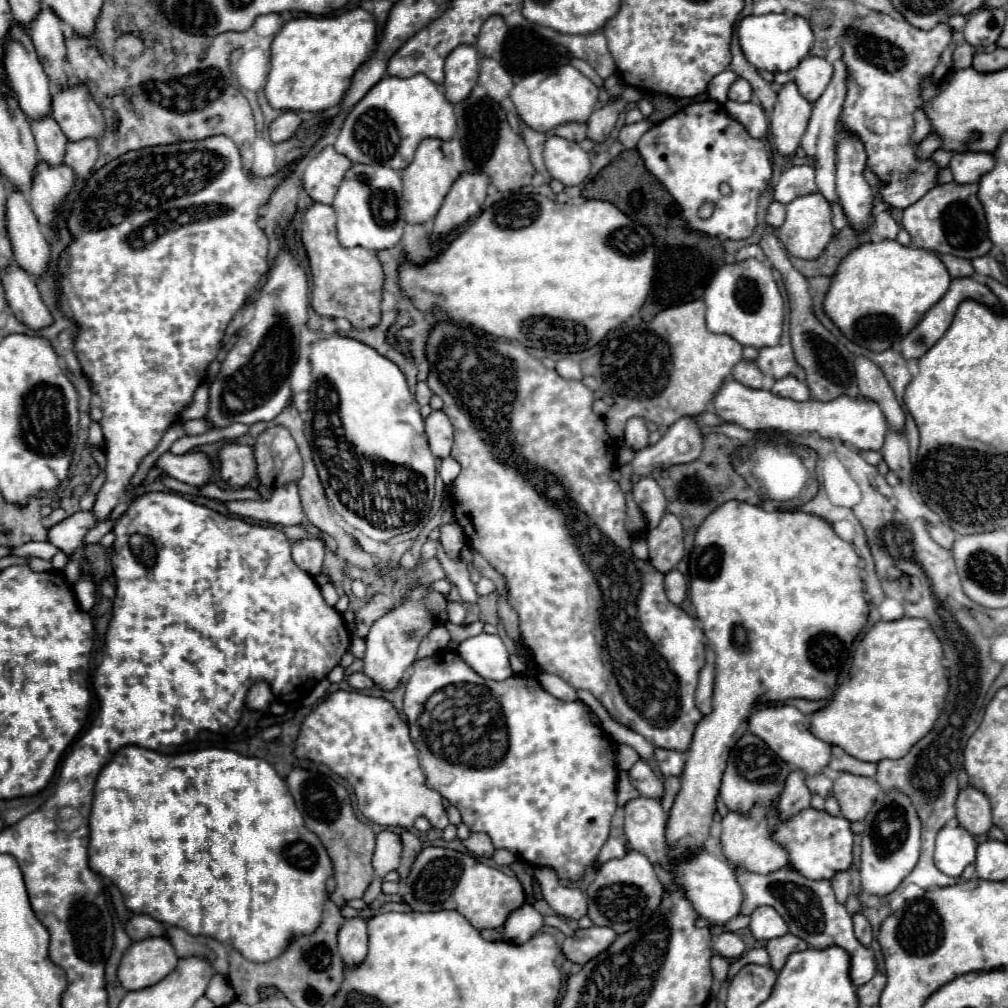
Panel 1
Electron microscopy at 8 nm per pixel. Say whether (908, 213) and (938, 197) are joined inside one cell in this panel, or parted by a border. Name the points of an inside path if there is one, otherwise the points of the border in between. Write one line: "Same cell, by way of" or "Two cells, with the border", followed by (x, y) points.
Same cell, by way of (923, 203)

